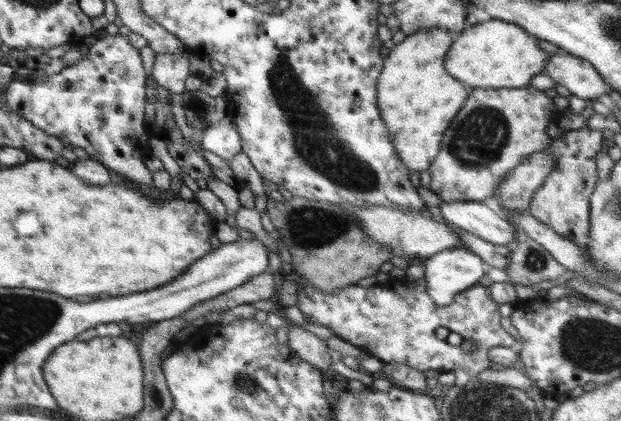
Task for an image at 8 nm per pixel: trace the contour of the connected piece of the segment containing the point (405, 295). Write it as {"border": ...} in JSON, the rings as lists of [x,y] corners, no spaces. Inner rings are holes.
{"border":[[[404,277],[403,279],[392,279],[385,284],[375,284],[371,287],[360,287],[359,285],[346,286],[332,292],[323,292],[315,286],[302,286],[298,290],[297,308],[313,324],[322,324],[331,328],[339,338],[346,340],[367,352],[369,356],[375,357],[384,363],[402,362],[415,370],[424,371],[427,374],[436,372],[454,372],[457,369],[465,370],[471,378],[475,378],[478,372],[495,367],[489,359],[489,350],[494,346],[517,347],[515,338],[501,327],[499,321],[499,304],[491,300],[489,289],[481,285],[473,285],[455,295],[447,306],[438,305],[426,291],[424,277],[414,280]],[[439,326],[449,328],[450,332],[461,334],[462,338],[473,338],[478,343],[473,352],[463,350],[461,345],[453,346],[446,340],[440,340],[435,336],[435,330]]]}

